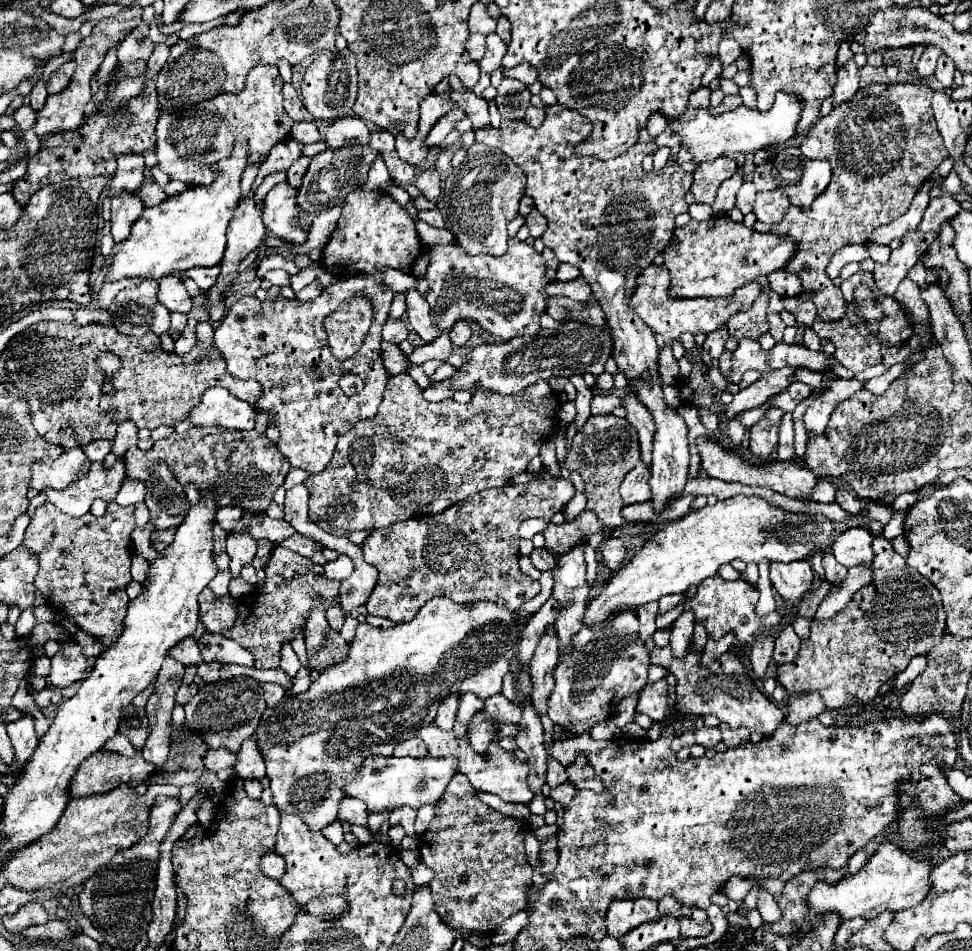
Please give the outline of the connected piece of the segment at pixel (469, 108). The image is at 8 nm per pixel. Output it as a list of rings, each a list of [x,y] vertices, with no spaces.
[[[452,89],[450,97],[452,97],[452,101],[454,101],[458,107],[462,107],[462,109],[466,111],[466,115],[470,117],[474,129],[484,127],[484,125],[490,125],[488,103],[486,103],[482,97],[474,95],[472,91],[458,91],[458,89]]]

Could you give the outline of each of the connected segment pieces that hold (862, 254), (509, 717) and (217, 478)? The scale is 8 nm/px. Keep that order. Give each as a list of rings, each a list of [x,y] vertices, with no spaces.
[[[846,245],[832,257],[830,265],[826,267],[826,273],[828,273],[830,279],[836,279],[844,265],[848,265],[848,263],[862,263],[866,259],[870,259],[866,245]]]
[[[502,693],[488,697],[484,701],[484,709],[498,723],[516,723],[516,721],[520,721],[520,707],[512,701],[508,701]]]
[[[195,426],[188,429],[184,435],[174,433],[168,439],[156,441],[150,451],[142,451],[136,445],[130,447],[126,451],[126,477],[144,481],[144,479],[148,479],[152,467],[158,461],[168,463],[168,469],[172,471],[172,475],[176,475],[176,481],[180,485],[186,487],[190,483],[196,483],[198,491],[208,491],[208,487],[212,485],[212,487],[216,487],[216,499],[220,499],[220,507],[240,507],[244,511],[252,511],[252,513],[268,509],[268,505],[272,503],[272,495],[284,483],[284,477],[288,475],[288,469],[290,469],[288,459],[284,459],[284,455],[280,455],[276,443],[272,443],[264,433],[258,433],[256,429],[239,431],[217,426]]]

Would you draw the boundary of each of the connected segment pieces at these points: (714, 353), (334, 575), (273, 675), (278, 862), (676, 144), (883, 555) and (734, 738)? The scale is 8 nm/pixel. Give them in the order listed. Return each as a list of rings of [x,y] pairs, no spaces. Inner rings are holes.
[[[726,327],[716,329],[716,331],[712,331],[712,333],[706,335],[706,341],[704,341],[702,349],[704,349],[706,353],[710,353],[712,359],[718,359],[718,355],[724,351],[724,343],[726,343],[726,339],[728,339],[728,331],[726,331]]]
[[[340,555],[336,561],[324,565],[324,577],[342,581],[344,577],[348,577],[352,573],[352,569],[354,569],[354,563],[346,555]]]
[[[242,669],[242,675],[250,675],[258,681],[268,681],[268,683],[278,683],[282,689],[290,691],[294,687],[294,679],[296,677],[290,677],[284,669],[276,669],[276,671],[258,671],[258,669]]]
[[[276,851],[264,855],[260,861],[260,869],[264,871],[264,875],[268,875],[272,879],[280,879],[284,873],[284,857],[278,855]]]
[[[668,127],[668,129],[666,129],[662,133],[662,135],[658,135],[658,137],[654,139],[654,141],[656,141],[656,145],[660,145],[660,147],[662,147],[662,145],[666,145],[666,147],[670,147],[671,158],[668,161],[668,164],[674,162],[675,161],[674,157],[678,154],[680,150],[680,139],[678,135],[674,133],[673,129],[670,129],[670,127]]]
[[[876,535],[874,545],[876,559],[882,563],[874,563],[872,583],[862,587],[834,619],[824,623],[812,621],[810,637],[802,641],[798,657],[778,667],[776,679],[788,693],[816,691],[826,707],[836,711],[848,707],[852,699],[868,703],[892,673],[904,671],[912,657],[926,655],[940,643],[946,629],[946,613],[936,587],[916,569],[908,567],[894,553],[888,539]]]
[[[720,723],[720,731],[722,731],[722,741],[726,747],[738,747],[738,745],[748,743],[746,737],[742,737],[740,733],[734,733],[726,723]]]

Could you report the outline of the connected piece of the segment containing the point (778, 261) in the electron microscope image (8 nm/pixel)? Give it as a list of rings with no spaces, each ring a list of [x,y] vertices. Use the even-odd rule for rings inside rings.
[[[714,215],[708,221],[690,221],[674,231],[678,245],[664,251],[664,263],[672,275],[672,297],[726,297],[738,287],[754,281],[758,275],[770,275],[784,269],[788,259],[796,253],[796,243],[780,239],[772,233],[758,233],[734,223],[730,217]],[[686,237],[692,237],[686,241]]]

